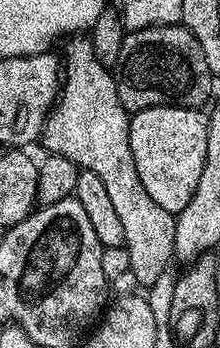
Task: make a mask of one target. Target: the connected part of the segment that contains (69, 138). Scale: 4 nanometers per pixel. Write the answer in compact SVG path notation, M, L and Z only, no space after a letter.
M74 35L66 43L60 92L42 125L40 145L46 148L47 154L62 156L79 170L87 169L100 175L112 199L112 208L124 225L124 247L128 251L130 271L136 275L139 286L149 287L156 279L167 276L169 269L166 268L175 260L175 214L157 206L140 183L130 146L131 114L120 103L115 74L96 59L89 36Z

